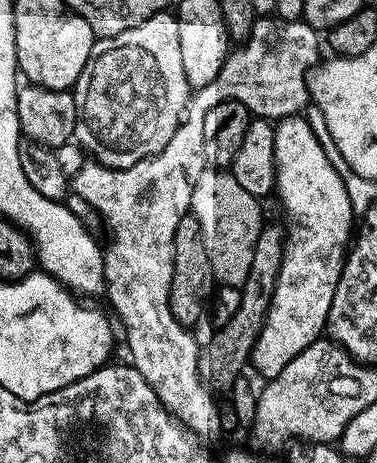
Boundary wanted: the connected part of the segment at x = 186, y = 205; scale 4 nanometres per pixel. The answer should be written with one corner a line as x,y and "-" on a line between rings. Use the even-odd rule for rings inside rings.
259,18
256,19
255,25
251,27
251,32
247,39
238,45
236,50
228,51
227,61
221,66
221,70
217,74
217,78
213,78
213,82
209,82
209,86
201,86
194,89
193,95
187,101
187,111
180,119
177,130
173,134
173,138
169,138
169,146
165,146
165,150
161,150
157,154
153,154
149,158
145,158
141,162
137,162
128,168
107,168
105,165
98,162
86,162
80,166
76,172
73,172
73,192
78,199
87,203
88,209
92,213
99,212
99,216
103,219
103,224
107,227
107,232
111,235
111,241
105,244
102,249
103,256
103,286
105,289
105,300
111,303
110,311
116,312
119,315
119,320
123,323
123,332
127,335
127,352
129,363
132,368
135,368
141,374
141,378
145,378
145,382
149,382
153,394
157,394
157,398
163,403
169,415
174,416
180,424
184,424
188,430
195,436
206,438
206,436
218,437
221,433
221,418
219,417
219,404
216,397
213,395
212,389
207,387
207,383
201,378
199,373
199,354
201,351
200,341
195,341
195,336
188,325
177,322
177,318
173,316
173,310
169,306
169,290
173,282
173,233
177,231
177,222
180,216
185,216
190,213
191,199
193,198
193,186
195,180
208,167
207,159
205,158
205,114
209,114
209,110
213,110
213,106
218,106
221,102
229,102
236,100
241,102
251,111
252,117
262,118
272,122
278,122
286,118
286,116
298,116
308,107
309,95
307,92
307,73
320,63
321,55
319,56
319,44
321,48
321,36
316,29
313,29
304,24
302,19
298,20
280,20
278,18

